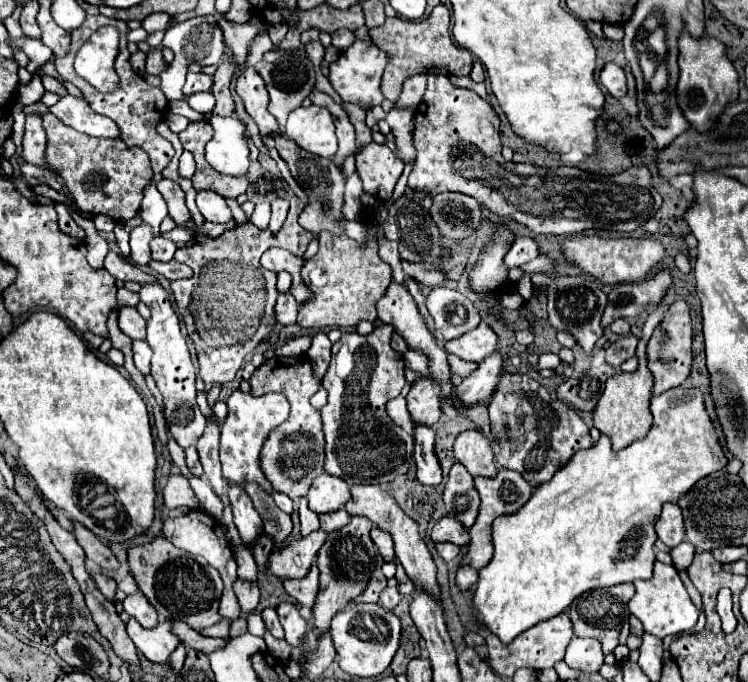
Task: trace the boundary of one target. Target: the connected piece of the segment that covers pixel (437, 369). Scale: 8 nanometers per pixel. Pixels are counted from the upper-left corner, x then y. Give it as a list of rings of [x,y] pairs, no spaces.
[[[392,281],[384,293],[384,297],[380,297],[380,301],[376,303],[376,309],[378,309],[378,319],[382,323],[390,323],[396,327],[396,331],[408,341],[408,347],[416,347],[416,349],[422,349],[428,357],[430,357],[430,377],[440,381],[440,387],[442,387],[442,395],[448,397],[454,387],[448,383],[448,377],[450,377],[450,369],[448,369],[448,361],[446,361],[446,351],[440,349],[440,345],[436,343],[436,339],[428,333],[426,329],[426,323],[422,319],[422,315],[418,313],[418,307],[414,303],[414,299],[410,297],[410,293],[406,291],[404,285]]]

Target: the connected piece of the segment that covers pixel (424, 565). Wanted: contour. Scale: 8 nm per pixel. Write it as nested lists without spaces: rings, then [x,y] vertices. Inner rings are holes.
[[[352,485],[352,497],[346,503],[346,511],[350,515],[362,515],[366,519],[370,519],[376,527],[380,527],[382,531],[388,531],[394,539],[394,551],[396,551],[396,559],[402,563],[404,571],[408,573],[408,577],[414,581],[416,587],[426,589],[430,595],[434,595],[438,599],[438,583],[436,583],[436,565],[432,561],[432,555],[428,551],[428,547],[424,545],[424,541],[420,539],[418,533],[418,525],[414,519],[410,519],[400,505],[396,503],[396,499],[382,489],[380,485]]]

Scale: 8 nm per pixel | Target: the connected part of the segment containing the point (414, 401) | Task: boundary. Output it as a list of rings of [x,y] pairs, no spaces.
[[[424,377],[416,381],[406,395],[408,401],[408,413],[414,421],[414,425],[428,425],[434,427],[442,415],[442,399],[434,387],[434,381]]]

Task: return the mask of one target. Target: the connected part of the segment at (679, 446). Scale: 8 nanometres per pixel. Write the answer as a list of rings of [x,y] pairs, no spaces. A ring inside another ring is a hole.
[[[668,389],[666,393],[652,397],[650,411],[654,423],[644,439],[614,451],[610,437],[602,435],[594,447],[574,453],[566,467],[560,467],[548,483],[538,485],[524,507],[516,513],[498,517],[492,523],[494,555],[490,563],[478,571],[472,607],[476,609],[480,623],[504,645],[512,643],[524,629],[564,613],[582,593],[636,579],[650,579],[654,543],[658,539],[654,523],[660,517],[662,505],[668,501],[676,503],[698,479],[724,469],[728,463],[714,433],[714,425],[704,411],[704,399],[698,389]]]

